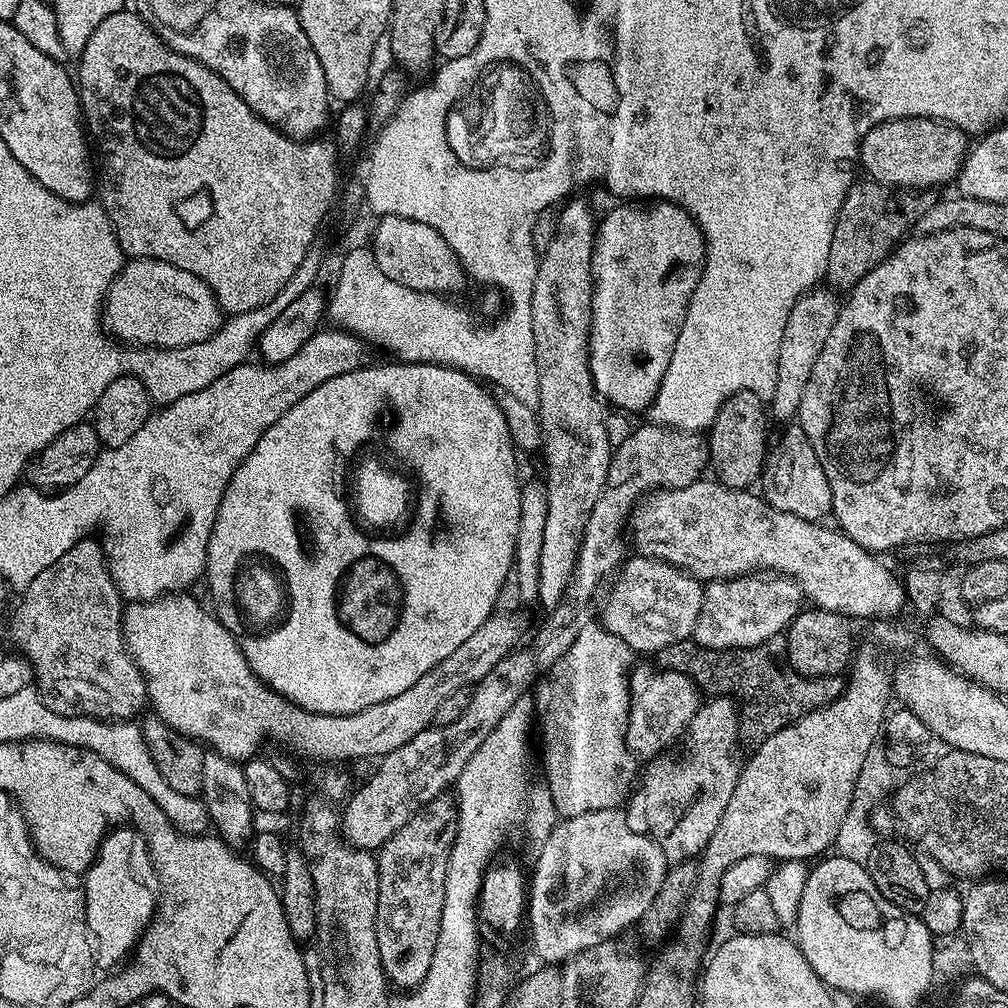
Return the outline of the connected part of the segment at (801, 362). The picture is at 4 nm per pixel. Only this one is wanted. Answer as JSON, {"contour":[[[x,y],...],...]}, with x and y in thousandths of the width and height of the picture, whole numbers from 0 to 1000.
{"contour":[[[817,284],[803,286],[797,294],[791,296],[788,304],[782,307],[780,327],[776,327],[776,339],[772,343],[770,378],[768,379],[768,391],[764,398],[764,413],[767,418],[782,419],[793,410],[796,387],[800,387],[800,379],[804,379],[804,367],[808,359],[812,359],[812,351],[815,351],[817,337],[823,331],[829,318],[830,291],[820,285],[817,285],[818,287],[815,285]]]}

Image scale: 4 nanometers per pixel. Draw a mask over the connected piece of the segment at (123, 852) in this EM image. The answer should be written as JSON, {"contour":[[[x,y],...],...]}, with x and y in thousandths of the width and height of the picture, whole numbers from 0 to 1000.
{"contour":[[[129,819],[110,822],[100,835],[81,876],[83,910],[94,938],[94,955],[107,960],[103,962],[112,961],[126,945],[130,945],[155,902],[158,877],[143,829]]]}

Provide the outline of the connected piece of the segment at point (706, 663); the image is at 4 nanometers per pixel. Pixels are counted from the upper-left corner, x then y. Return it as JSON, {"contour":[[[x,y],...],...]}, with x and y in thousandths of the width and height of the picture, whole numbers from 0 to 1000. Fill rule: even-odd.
{"contour":[[[686,633],[661,641],[650,648],[649,655],[656,663],[665,663],[686,673],[695,688],[703,691],[727,691],[734,707],[737,733],[745,736],[758,734],[809,702],[827,696],[836,688],[839,678],[836,670],[813,673],[794,671],[781,654],[770,651],[770,647],[754,647],[754,651],[741,643],[723,643],[721,647],[713,647],[707,643],[697,643]]]}

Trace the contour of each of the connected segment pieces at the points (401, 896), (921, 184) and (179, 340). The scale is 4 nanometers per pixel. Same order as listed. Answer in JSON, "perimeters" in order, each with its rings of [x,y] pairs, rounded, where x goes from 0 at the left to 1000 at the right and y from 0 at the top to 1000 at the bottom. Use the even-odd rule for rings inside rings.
{"perimeters":[[[[438,788],[419,800],[375,843],[375,903],[373,904],[373,926],[375,927],[375,950],[379,954],[381,969],[386,977],[393,976],[397,982],[408,982],[424,969],[431,938],[435,934],[436,919],[438,916],[438,899],[442,887],[444,852],[452,830],[453,799],[449,791]]],[[[900,115],[868,123],[853,140],[851,163],[873,183],[883,183],[887,187],[929,188],[932,183],[943,184],[947,180],[961,146],[961,136],[947,123],[923,119],[919,115]]],[[[128,257],[111,277],[101,301],[102,324],[128,343],[188,343],[211,333],[219,320],[220,307],[208,284],[200,276],[160,258]]]]}

